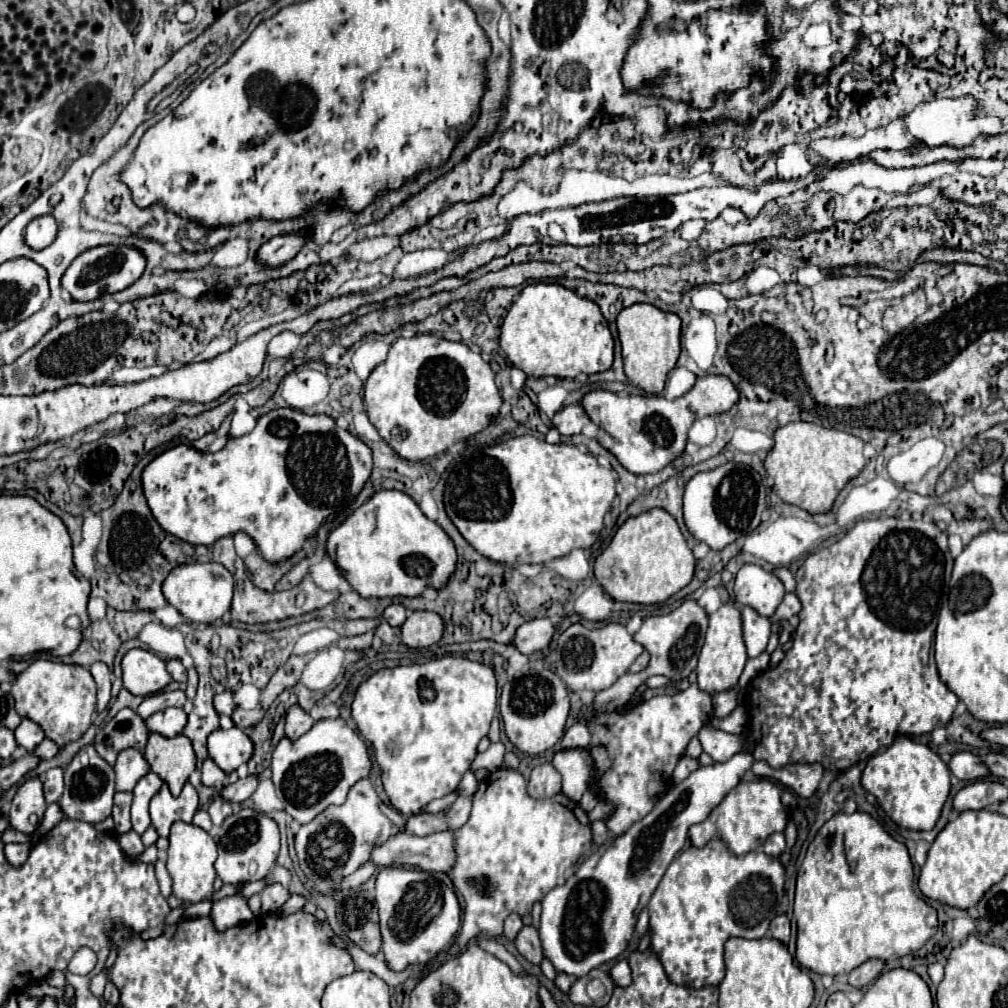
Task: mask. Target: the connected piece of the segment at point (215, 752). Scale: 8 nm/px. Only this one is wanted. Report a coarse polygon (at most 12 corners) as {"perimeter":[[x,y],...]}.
{"perimeter":[[214,730],[208,756],[226,772],[246,764],[252,740],[240,730]]}

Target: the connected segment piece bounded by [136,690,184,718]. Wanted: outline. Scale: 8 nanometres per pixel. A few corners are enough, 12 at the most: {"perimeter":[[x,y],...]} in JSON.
{"perimeter":[[180,690],[144,698],[136,712],[148,718],[170,706],[182,706]]}

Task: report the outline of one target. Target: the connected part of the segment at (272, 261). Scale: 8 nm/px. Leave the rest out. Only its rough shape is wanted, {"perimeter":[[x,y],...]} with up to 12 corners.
{"perimeter":[[276,236],[260,246],[256,260],[278,268],[292,260],[308,236]]}

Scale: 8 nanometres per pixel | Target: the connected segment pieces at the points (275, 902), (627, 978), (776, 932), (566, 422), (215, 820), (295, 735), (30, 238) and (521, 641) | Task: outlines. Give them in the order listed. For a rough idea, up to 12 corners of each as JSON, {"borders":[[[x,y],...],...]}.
{"borders":[[[280,884],[266,886],[262,914],[274,914],[290,898]],[[618,960],[610,970],[616,986],[626,988],[632,982],[630,966]],[[782,914],[770,924],[770,936],[788,944],[790,920]],[[580,404],[560,410],[552,424],[562,436],[580,434],[590,418]],[[222,798],[212,800],[208,814],[220,824],[232,814],[232,804]],[[290,708],[286,738],[296,742],[314,720],[302,708]],[[52,216],[34,218],[26,226],[24,242],[44,250],[58,232]],[[536,618],[516,630],[512,646],[530,656],[548,648],[556,628]]]}

